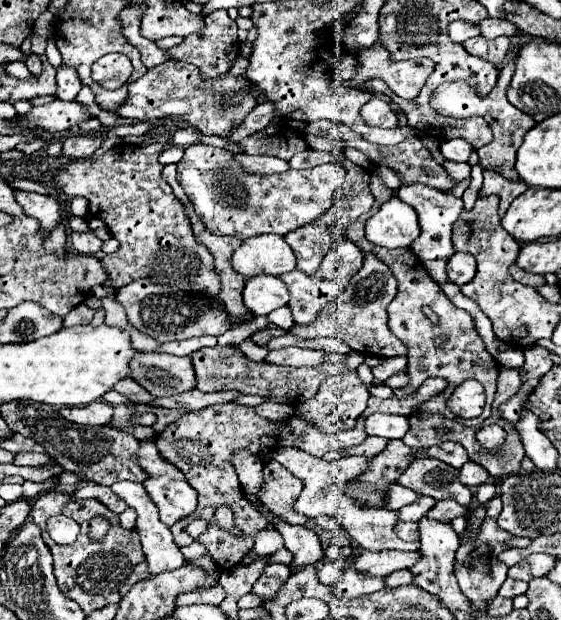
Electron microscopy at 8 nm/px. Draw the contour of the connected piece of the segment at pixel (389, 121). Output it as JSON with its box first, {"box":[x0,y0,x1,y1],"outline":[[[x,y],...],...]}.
{"box":[361,95,397,129],"outline":[[[375,95],[369,103],[361,107],[361,119],[371,125],[371,127],[383,127],[383,129],[393,129],[397,127],[397,117],[391,115],[389,105]]]}

